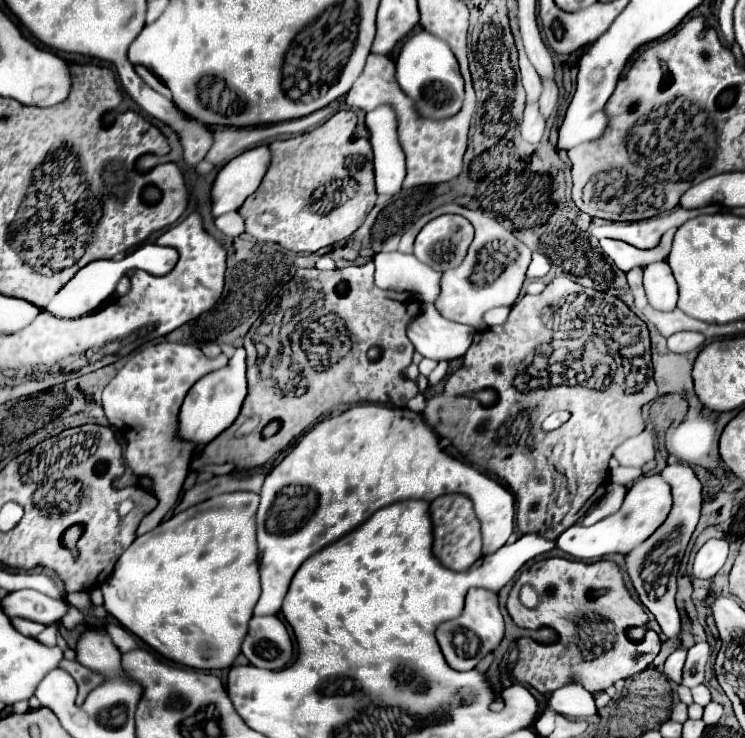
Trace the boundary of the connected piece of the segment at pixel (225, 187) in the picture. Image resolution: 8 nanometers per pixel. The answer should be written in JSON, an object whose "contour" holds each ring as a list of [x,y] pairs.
{"contour":[[[257,146],[221,168],[211,188],[211,212],[215,218],[241,208],[241,204],[259,188],[269,168],[269,160],[269,148]]]}

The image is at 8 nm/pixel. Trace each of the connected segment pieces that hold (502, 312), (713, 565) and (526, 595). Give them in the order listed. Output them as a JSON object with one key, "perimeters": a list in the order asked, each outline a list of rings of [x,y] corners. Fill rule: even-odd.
{"perimeters":[[[[499,306],[499,308],[495,308],[495,310],[489,310],[487,314],[483,314],[483,320],[485,320],[485,324],[487,326],[499,326],[499,324],[505,324],[505,320],[507,320],[507,316],[509,316],[509,312],[511,312],[511,308],[509,306]]],[[[709,540],[701,546],[693,562],[695,578],[713,578],[725,564],[729,554],[727,540]]],[[[523,586],[521,594],[519,594],[519,600],[527,608],[537,608],[539,606],[539,594],[537,594],[537,590],[533,586]]]]}

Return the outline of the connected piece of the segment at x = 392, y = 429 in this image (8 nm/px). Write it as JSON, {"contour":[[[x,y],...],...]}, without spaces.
{"contour":[[[357,404],[345,410],[339,416],[327,418],[315,424],[299,444],[283,458],[279,466],[275,466],[261,490],[261,504],[257,512],[257,542],[259,542],[259,572],[261,595],[253,614],[279,614],[281,602],[287,594],[289,582],[297,568],[315,552],[325,548],[327,544],[339,540],[347,532],[361,526],[373,512],[383,506],[401,502],[401,500],[425,500],[433,502],[443,494],[467,494],[475,506],[475,514],[481,522],[483,534],[483,554],[493,554],[499,550],[513,532],[515,526],[515,506],[513,496],[507,488],[503,488],[497,480],[485,476],[477,468],[463,464],[451,456],[447,456],[439,448],[439,436],[425,424],[421,414],[411,410],[401,410],[395,406],[383,404]]]}

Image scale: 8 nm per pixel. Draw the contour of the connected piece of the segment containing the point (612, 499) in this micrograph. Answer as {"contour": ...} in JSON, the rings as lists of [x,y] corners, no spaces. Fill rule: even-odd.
{"contour":[[[611,482],[611,486],[607,486],[607,492],[601,496],[601,500],[597,500],[587,510],[587,514],[577,520],[577,524],[579,526],[591,526],[591,524],[595,524],[595,522],[599,522],[599,520],[615,514],[621,508],[621,504],[623,504],[625,492],[627,492],[625,486],[619,486],[619,484]]]}

